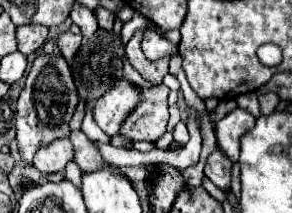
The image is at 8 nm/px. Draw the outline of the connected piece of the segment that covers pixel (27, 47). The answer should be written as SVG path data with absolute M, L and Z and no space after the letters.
M24 25L16 27L16 41L18 41L18 51L22 55L32 55L36 53L44 41L48 39L48 29L46 27L36 27L36 25Z

